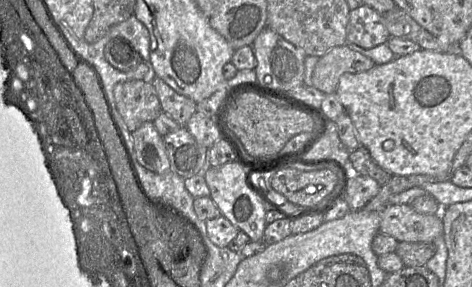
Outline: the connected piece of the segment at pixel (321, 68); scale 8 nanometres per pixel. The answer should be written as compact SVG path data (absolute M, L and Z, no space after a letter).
M344 44L319 57L312 74L312 86L325 94L335 93L341 75L366 72L375 62Z

